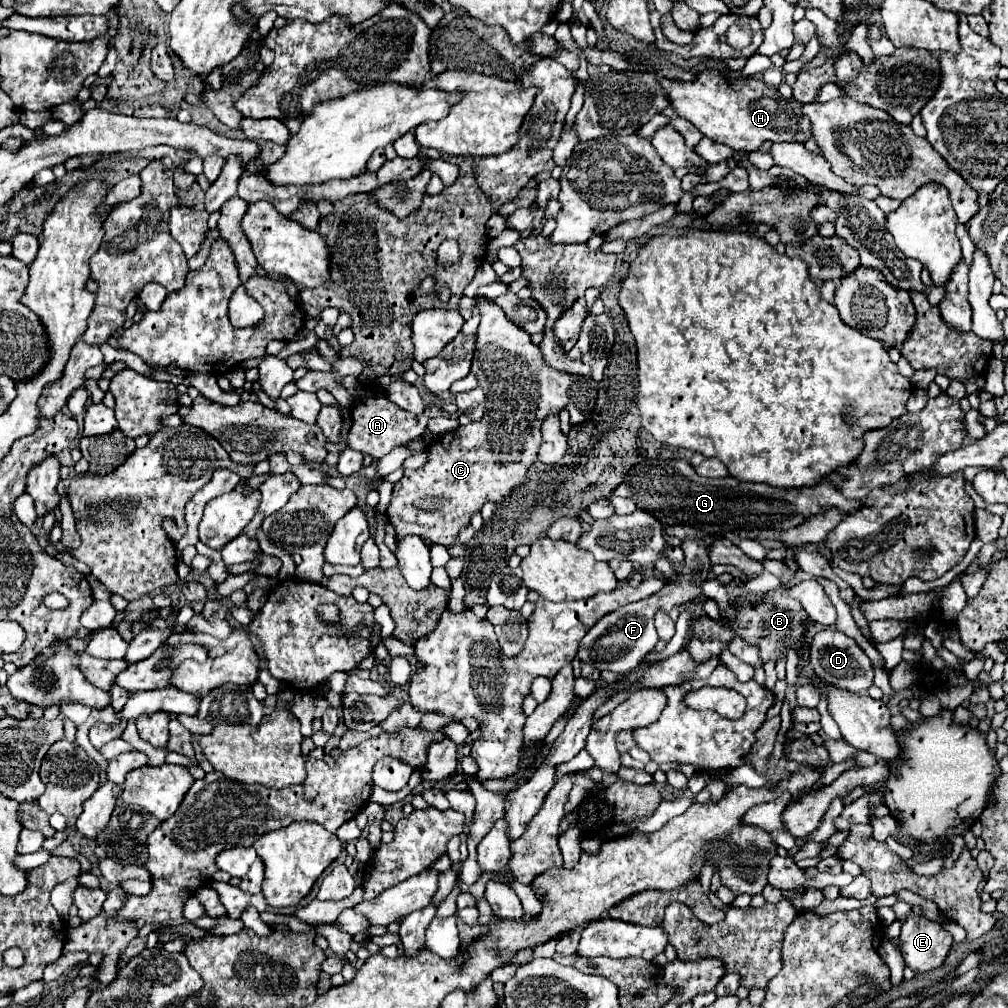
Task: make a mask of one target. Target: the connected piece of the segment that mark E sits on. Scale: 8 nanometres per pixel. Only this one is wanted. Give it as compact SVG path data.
M908 916L898 942L906 964L916 974L922 974L944 964L952 946L952 936L926 916Z

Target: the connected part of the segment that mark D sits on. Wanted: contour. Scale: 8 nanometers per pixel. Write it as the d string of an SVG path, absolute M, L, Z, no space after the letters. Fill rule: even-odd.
M836 628L820 630L814 636L814 640L810 644L810 664L812 664L812 670L814 670L814 674L818 678L822 678L824 682L828 682L828 684L832 684L836 688L854 692L854 694L866 692L874 682L874 668L872 668L870 658L856 644L856 640L852 640L850 636L842 634Z

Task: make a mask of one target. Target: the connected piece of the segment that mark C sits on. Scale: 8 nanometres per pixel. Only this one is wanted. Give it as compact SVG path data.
M478 300L478 310L482 314L482 328L478 328L476 332L478 342L472 360L472 374L480 380L480 388L484 390L484 394L494 394L494 398L488 400L486 414L480 422L472 422L468 426L446 432L444 436L438 436L438 440L428 446L430 462L418 470L404 470L402 480L394 484L388 518L398 538L416 534L432 544L450 546L458 538L458 530L470 524L470 516L474 512L478 512L486 502L502 500L512 488L522 482L526 470L532 466L532 462L536 462L536 450L540 446L540 426L550 414L568 410L570 424L582 426L590 420L590 414L594 412L594 404L598 398L598 382L594 382L590 376L568 374L546 366L540 348L530 342L530 336L518 326L514 326L506 318L506 314L490 300Z

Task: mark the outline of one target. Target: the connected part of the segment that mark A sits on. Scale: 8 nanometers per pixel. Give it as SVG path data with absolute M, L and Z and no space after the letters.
M376 380L362 386L362 392L354 400L350 414L352 414L352 428L348 434L350 448L360 450L364 454L370 454L374 460L386 456L392 448L406 444L414 438L418 438L420 434L424 434L424 428L428 422L426 416L416 416L412 412L406 412L400 406L396 406L392 400L388 400L386 392L378 386Z

